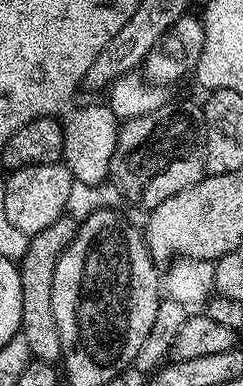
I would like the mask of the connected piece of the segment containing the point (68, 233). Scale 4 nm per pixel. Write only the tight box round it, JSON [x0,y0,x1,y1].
[17,215,79,362]

